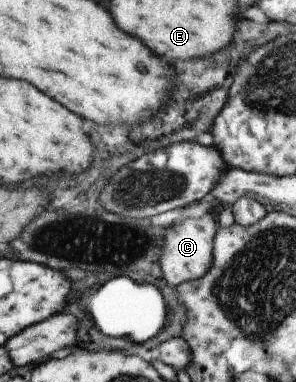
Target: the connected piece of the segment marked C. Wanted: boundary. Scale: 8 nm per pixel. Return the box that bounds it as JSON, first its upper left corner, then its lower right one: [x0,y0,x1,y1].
[158,210,217,287]

